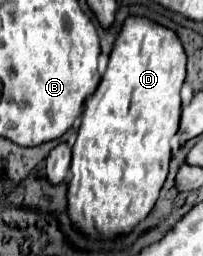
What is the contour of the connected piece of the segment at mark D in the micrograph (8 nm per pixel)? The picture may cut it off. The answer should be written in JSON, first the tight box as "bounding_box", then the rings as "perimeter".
{"bounding_box":[67,18,187,240],"perimeter":[[[127,18],[125,20],[125,26],[121,28],[121,34],[113,46],[113,52],[111,52],[111,58],[109,58],[109,66],[107,66],[107,72],[99,84],[99,88],[95,90],[93,96],[87,98],[85,102],[85,110],[83,110],[83,116],[81,116],[81,126],[79,126],[79,132],[77,132],[77,140],[73,144],[73,160],[71,160],[71,180],[69,180],[69,190],[67,190],[67,214],[69,214],[69,220],[71,220],[71,226],[85,234],[87,238],[91,240],[113,240],[117,236],[123,236],[123,234],[129,234],[141,220],[147,218],[147,214],[153,210],[157,198],[159,198],[159,190],[167,178],[167,168],[169,168],[169,158],[171,158],[171,138],[175,136],[177,128],[179,128],[179,114],[181,114],[181,98],[179,98],[179,92],[181,92],[181,86],[183,86],[183,80],[185,80],[185,64],[187,64],[187,56],[185,56],[185,50],[181,46],[181,42],[177,40],[177,34],[163,28],[163,26],[157,26],[145,18]]]}

